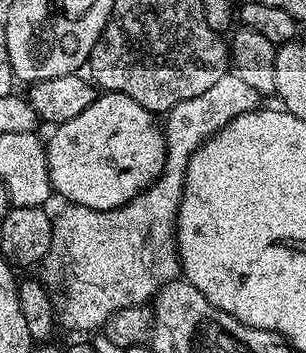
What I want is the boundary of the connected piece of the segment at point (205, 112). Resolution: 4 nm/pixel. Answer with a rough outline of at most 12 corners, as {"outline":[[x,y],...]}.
{"outline":[[234,74],[166,113],[167,161],[113,210],[67,204],[62,323],[102,329],[180,275],[191,155],[261,94]]}

